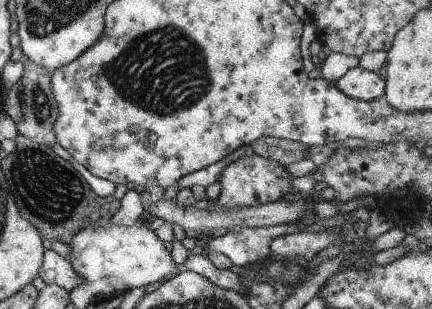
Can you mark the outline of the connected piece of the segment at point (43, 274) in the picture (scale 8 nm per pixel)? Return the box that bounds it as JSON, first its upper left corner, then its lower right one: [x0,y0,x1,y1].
[38,249,82,292]

